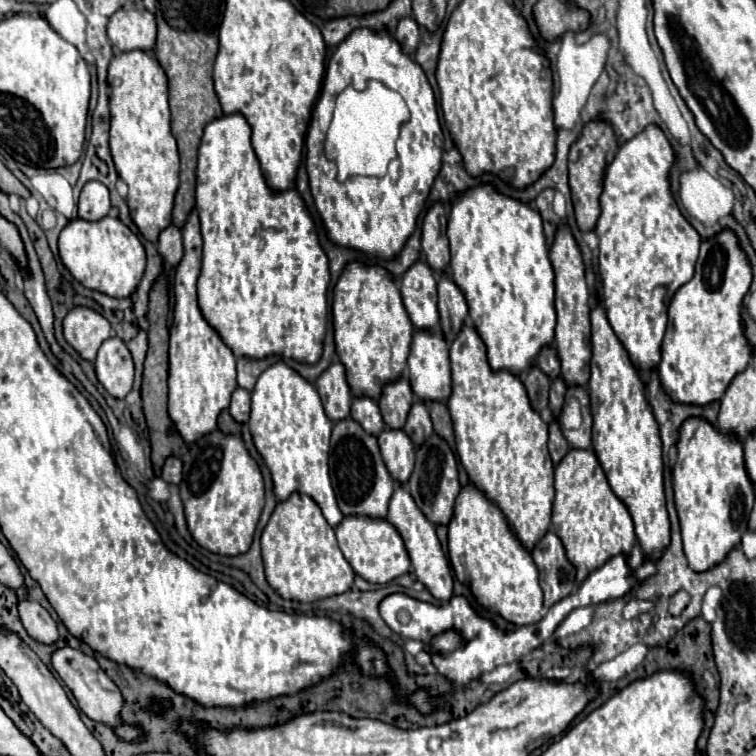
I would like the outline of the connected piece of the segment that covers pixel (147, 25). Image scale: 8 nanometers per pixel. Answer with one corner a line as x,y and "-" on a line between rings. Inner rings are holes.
119,9
107,25
107,37
119,51
151,51
157,37
155,17
149,11

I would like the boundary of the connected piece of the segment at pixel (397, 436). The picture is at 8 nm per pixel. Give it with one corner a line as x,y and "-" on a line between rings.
385,429
377,439
387,471
397,483
405,485
415,463
415,447
411,439
405,435
405,431
391,429

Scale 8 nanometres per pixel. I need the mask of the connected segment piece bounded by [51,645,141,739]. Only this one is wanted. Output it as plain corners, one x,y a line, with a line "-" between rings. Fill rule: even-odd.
65,645
65,647
57,649
57,651
53,651
51,663
53,663
53,669
57,671
57,675
63,679
63,683
75,695
79,709
89,719
101,721
101,723
111,723
115,727
115,731
119,731
119,735
123,739
137,739
141,735
139,727
129,727
119,719
119,707
123,705
123,697
121,697
119,689
115,687
115,683
105,675
105,671
99,667
99,663
93,657
81,653
79,649
73,649
73,647

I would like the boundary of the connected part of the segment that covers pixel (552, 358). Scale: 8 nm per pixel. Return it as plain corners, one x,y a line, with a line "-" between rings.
545,347
545,349
541,351
541,355
539,355
539,359
537,359
537,365
539,365
539,369
541,369
551,381
561,375
559,357
557,357
557,353
555,353
553,347

